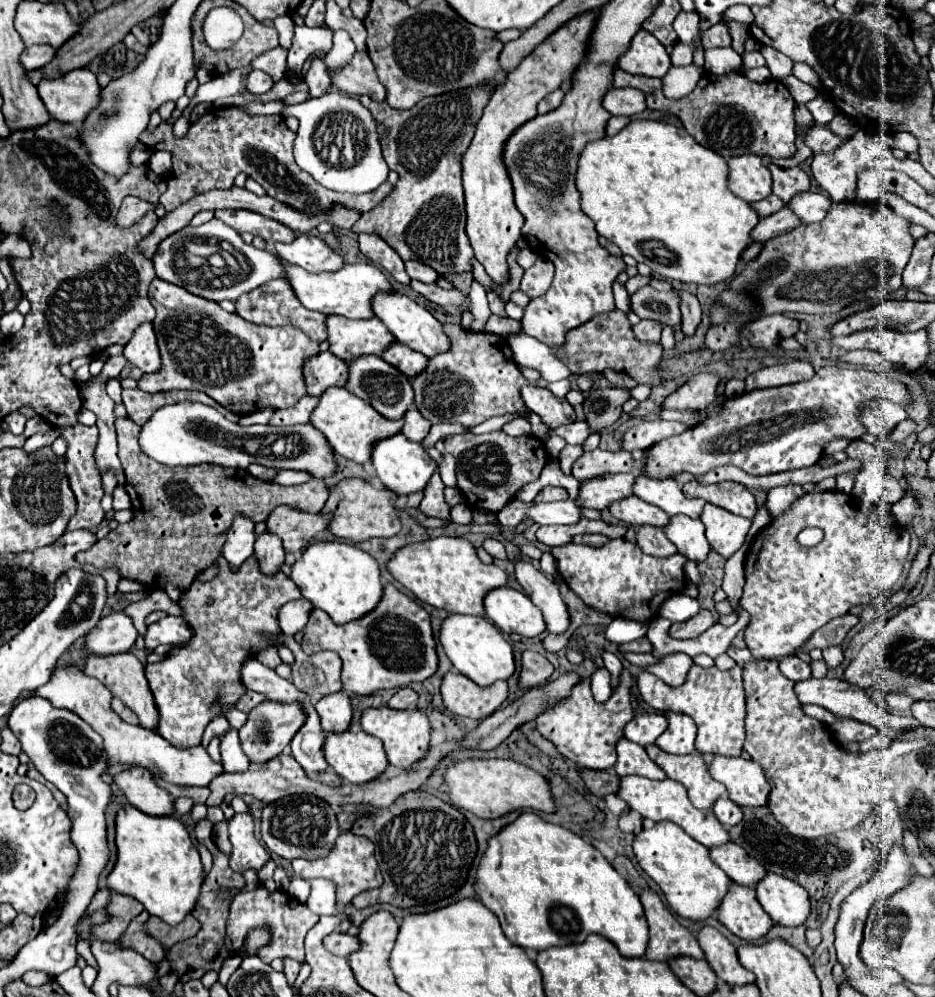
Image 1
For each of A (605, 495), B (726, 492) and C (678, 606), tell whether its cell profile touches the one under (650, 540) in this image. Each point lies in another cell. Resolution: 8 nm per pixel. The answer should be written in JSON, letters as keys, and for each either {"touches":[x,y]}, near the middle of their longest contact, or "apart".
{"A":"apart","B":"apart","C":"apart"}

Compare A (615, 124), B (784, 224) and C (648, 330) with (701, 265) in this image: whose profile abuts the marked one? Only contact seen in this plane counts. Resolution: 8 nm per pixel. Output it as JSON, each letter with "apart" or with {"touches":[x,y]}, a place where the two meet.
{"A":{"touches":[620,130]},"B":{"touches":[751,231]},"C":"apart"}

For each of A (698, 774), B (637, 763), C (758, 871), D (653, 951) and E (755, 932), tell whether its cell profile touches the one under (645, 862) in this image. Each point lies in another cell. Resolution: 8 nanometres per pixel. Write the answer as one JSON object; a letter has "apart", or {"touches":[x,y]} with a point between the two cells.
{"A":"apart","B":"apart","C":{"touches":[718,866]},"D":{"touches":[667,906]},"E":{"touches":[722,898]}}

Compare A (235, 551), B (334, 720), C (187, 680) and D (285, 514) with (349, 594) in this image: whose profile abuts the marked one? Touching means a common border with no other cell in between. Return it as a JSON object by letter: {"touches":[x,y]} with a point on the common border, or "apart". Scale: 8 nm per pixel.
{"A":"apart","B":"apart","C":{"touches":[296,585]},"D":{"touches":[304,548]}}

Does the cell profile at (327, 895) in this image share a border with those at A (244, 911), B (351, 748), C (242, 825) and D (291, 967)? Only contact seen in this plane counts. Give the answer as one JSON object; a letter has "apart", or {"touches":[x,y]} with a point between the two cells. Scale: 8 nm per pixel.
{"A":{"touches":[310,910]},"B":"apart","C":"apart","D":"apart"}

